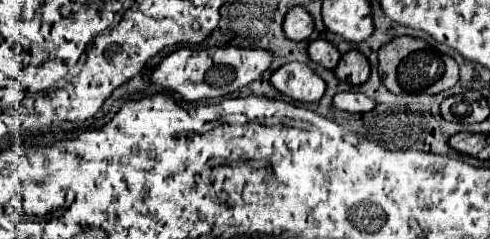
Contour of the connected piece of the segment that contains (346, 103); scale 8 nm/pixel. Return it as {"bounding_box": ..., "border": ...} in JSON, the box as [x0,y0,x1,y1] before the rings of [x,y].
{"bounding_box":[333,91,375,113],"border":[[[347,91],[347,93],[337,93],[333,97],[333,107],[341,109],[341,111],[349,111],[349,113],[365,113],[375,107],[375,101],[363,93]]]}

